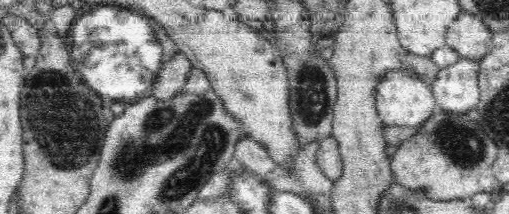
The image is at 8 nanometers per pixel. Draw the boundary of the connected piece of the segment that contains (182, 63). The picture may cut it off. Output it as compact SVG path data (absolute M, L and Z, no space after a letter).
M181 52L173 55L169 61L160 66L156 81L153 84L152 96L160 100L181 94L192 65L189 58Z

